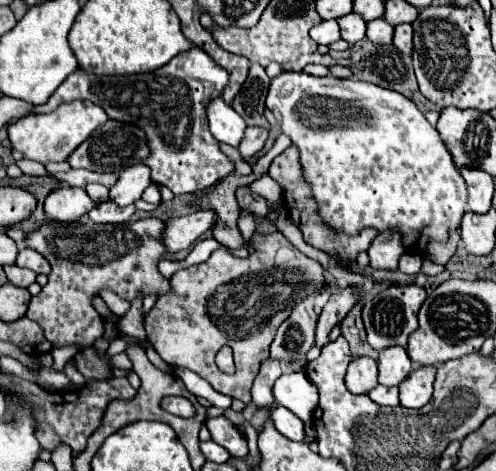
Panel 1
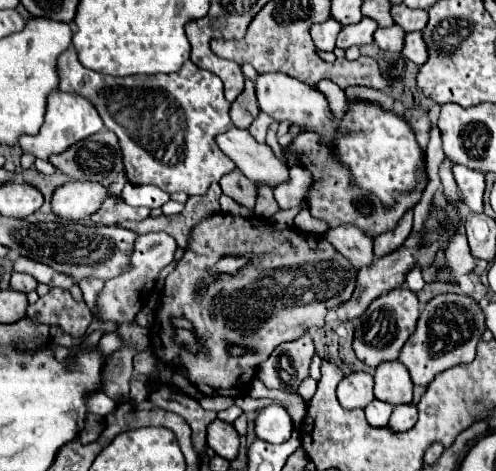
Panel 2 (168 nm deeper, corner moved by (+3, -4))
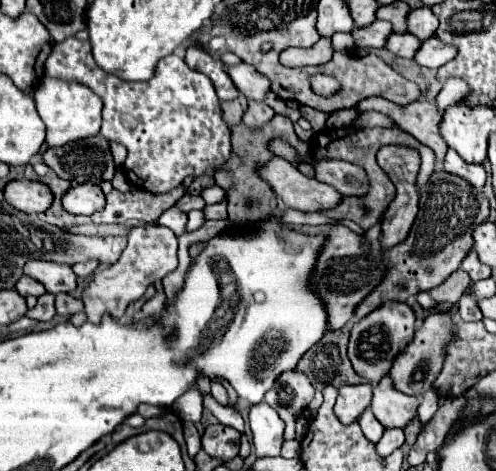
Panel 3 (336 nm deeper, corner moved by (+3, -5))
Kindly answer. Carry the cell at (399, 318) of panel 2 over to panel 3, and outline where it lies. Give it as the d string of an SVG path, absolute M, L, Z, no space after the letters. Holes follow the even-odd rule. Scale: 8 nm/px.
M396 301L386 303L386 307L374 309L370 315L358 321L352 327L348 343L348 359L352 361L354 371L370 383L378 383L384 375L388 375L396 355L410 343L414 335L414 321L416 321L414 311L406 303Z

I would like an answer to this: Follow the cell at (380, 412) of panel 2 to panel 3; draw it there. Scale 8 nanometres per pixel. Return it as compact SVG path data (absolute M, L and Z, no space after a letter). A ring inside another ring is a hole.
M366 409L366 411L362 413L362 417L358 419L358 425L362 427L364 437L370 439L372 443L378 443L378 439L380 439L382 433L384 433L384 427L378 423L378 419L374 419L374 415L372 415L370 409Z

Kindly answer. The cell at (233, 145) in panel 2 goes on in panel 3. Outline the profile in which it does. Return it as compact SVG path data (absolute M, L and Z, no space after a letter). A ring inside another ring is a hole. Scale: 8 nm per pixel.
M272 157L260 175L270 183L282 205L298 211L322 213L334 209L344 199L334 187L302 175L292 163L280 157Z

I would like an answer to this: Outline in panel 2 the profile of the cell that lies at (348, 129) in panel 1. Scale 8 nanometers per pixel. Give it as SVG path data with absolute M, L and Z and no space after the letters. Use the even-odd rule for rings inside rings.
M260 74L256 80L256 96L260 110L272 116L276 122L290 122L300 128L308 128L310 132L316 132L320 136L320 144L332 146L332 156L342 162L352 174L352 184L376 194L384 208L390 208L398 196L412 192L418 182L426 182L424 172L424 152L416 142L416 134L412 126L396 112L382 110L376 102L362 102L362 100L346 100L346 110L342 118L336 118L336 114L330 110L326 94L322 94L318 88L306 86L304 82L298 82L296 78L290 78L286 74Z

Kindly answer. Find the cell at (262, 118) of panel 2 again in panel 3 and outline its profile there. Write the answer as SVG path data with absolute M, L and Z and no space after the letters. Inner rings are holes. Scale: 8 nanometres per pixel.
M248 101L248 109L244 113L242 123L248 127L262 127L274 117L274 111L262 101Z

